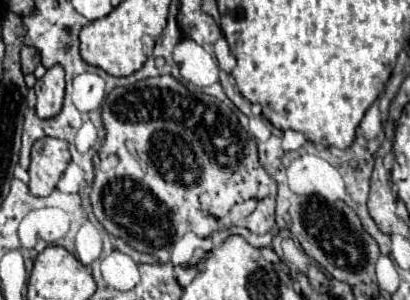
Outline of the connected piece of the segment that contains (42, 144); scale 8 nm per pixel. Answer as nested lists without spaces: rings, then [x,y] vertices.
[[[44,137],[36,141],[36,145],[32,147],[32,163],[28,169],[30,193],[36,197],[48,197],[56,189],[56,183],[66,171],[68,163],[70,151],[66,141],[54,137]]]

